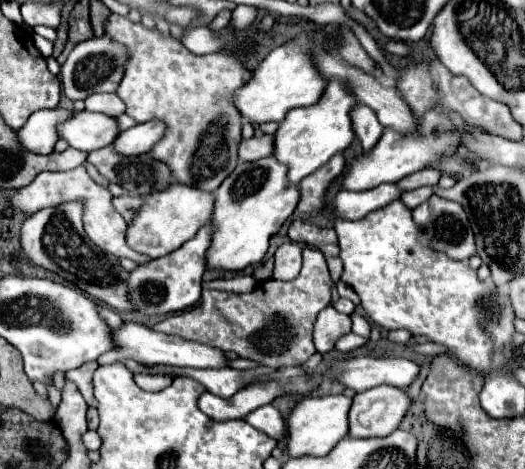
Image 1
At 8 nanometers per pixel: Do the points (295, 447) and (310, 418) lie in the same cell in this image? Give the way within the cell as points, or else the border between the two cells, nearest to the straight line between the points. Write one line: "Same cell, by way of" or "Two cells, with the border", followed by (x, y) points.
Same cell, by way of (304, 435)

